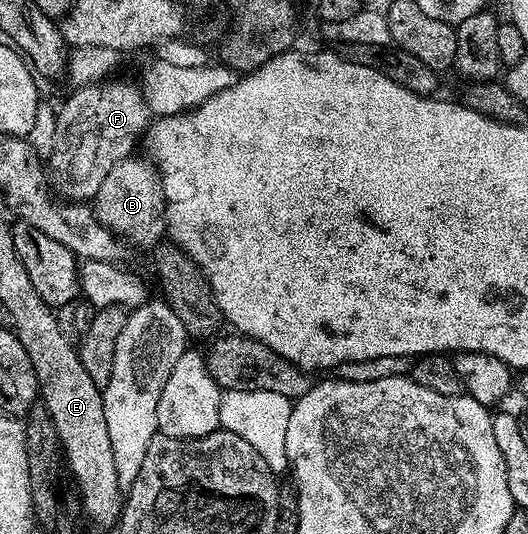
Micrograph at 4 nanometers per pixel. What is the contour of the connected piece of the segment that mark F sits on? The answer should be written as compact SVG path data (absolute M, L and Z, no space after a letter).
M109 77L98 83L85 83L77 86L76 92L64 104L59 104L56 113L58 121L56 144L52 154L47 156L46 163L50 168L50 179L55 190L65 200L95 200L102 181L106 181L106 173L110 173L110 169L114 169L118 161L129 158L135 152L132 150L138 147L138 140L148 129L150 110L148 103L144 100L143 90L137 84L135 87L132 83L123 83L122 80L116 78Z

